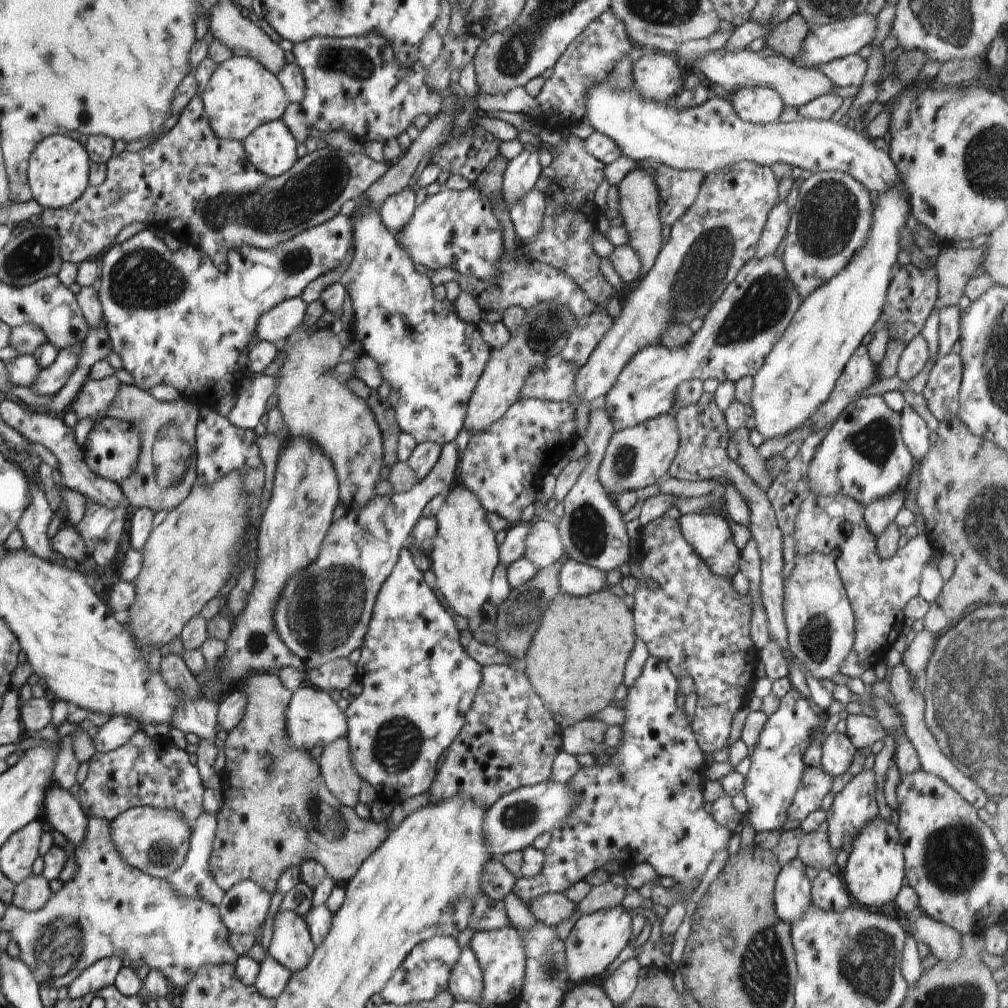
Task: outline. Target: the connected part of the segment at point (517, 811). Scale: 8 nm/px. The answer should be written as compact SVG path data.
M551 778L529 787L520 787L501 796L485 812L484 840L492 858L499 858L511 852L520 852L533 846L534 839L561 825L578 804L577 795L569 789L568 783L559 783Z

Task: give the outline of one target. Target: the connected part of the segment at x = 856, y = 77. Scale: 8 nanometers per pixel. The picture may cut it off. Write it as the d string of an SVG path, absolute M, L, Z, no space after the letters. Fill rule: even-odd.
M858 53L841 59L834 59L822 66L821 71L838 86L859 86L866 74L867 62Z

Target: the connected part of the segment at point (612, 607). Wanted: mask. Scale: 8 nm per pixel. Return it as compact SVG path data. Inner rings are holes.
M609 590L585 597L558 593L549 602L541 625L525 652L523 669L533 690L543 700L543 705L551 712L561 730L590 718L610 704L616 688L623 682L625 664L635 640L632 610L628 609L622 598Z

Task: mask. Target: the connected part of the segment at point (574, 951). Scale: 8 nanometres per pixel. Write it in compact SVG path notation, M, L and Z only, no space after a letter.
M618 905L609 909L579 916L565 938L566 970L570 984L583 983L584 980L598 976L606 971L612 961L631 942L631 920L634 913Z

